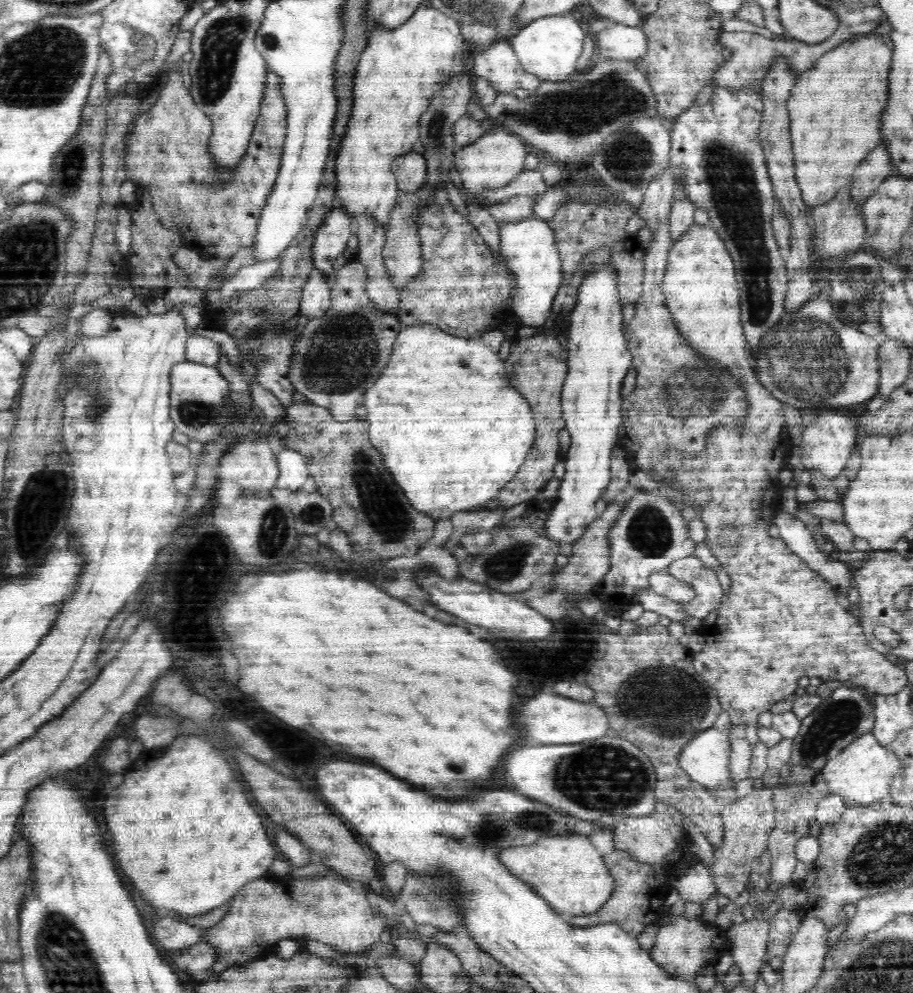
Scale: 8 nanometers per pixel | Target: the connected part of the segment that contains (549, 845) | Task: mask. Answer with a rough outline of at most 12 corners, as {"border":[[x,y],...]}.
{"border":[[540,837],[502,866],[566,917],[594,914],[614,878],[590,839]]}

